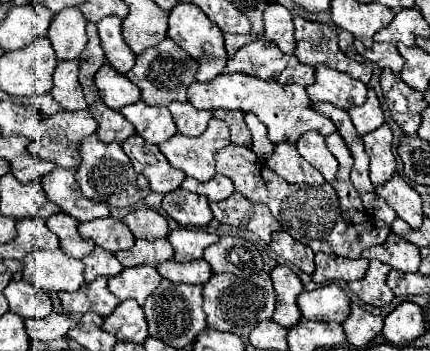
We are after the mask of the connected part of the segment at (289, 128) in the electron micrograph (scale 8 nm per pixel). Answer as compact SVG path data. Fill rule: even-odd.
M221 73L211 81L205 83L191 83L187 87L189 101L197 109L239 109L239 111L251 111L259 117L261 123L267 125L269 137L273 143L295 143L305 131L319 131L321 135L335 133L335 125L327 121L321 113L315 113L311 109L311 101L305 93L305 87L301 85L279 85L275 81L259 81L257 77L243 75L243 73Z

